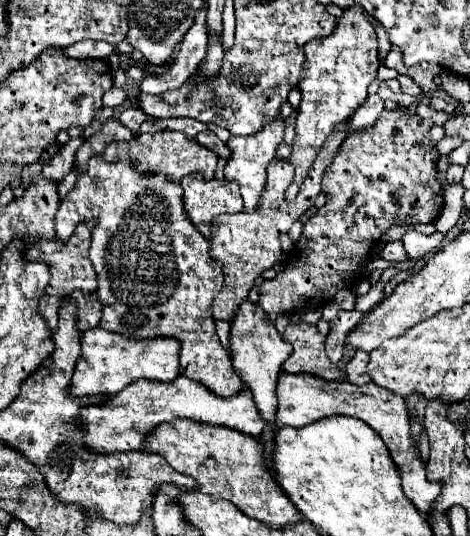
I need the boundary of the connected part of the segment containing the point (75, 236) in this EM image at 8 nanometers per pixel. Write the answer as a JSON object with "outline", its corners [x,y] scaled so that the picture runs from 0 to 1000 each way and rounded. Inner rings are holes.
{"outline":[[[200,409],[174,412],[157,427],[145,453],[132,453],[128,446],[106,446],[106,450],[85,446],[85,450],[77,450],[77,457],[68,457],[55,468],[60,487],[94,487],[94,491],[106,494],[106,528],[102,528],[102,539],[94,543],[94,550],[85,554],[85,584],[102,599],[111,618],[119,618],[119,606],[123,606],[123,576],[128,576],[132,554],[149,550],[162,539],[170,539],[174,547],[200,547],[204,543],[204,506],[200,506],[200,498],[187,483],[187,465],[191,465],[200,424],[204,424]]]}

